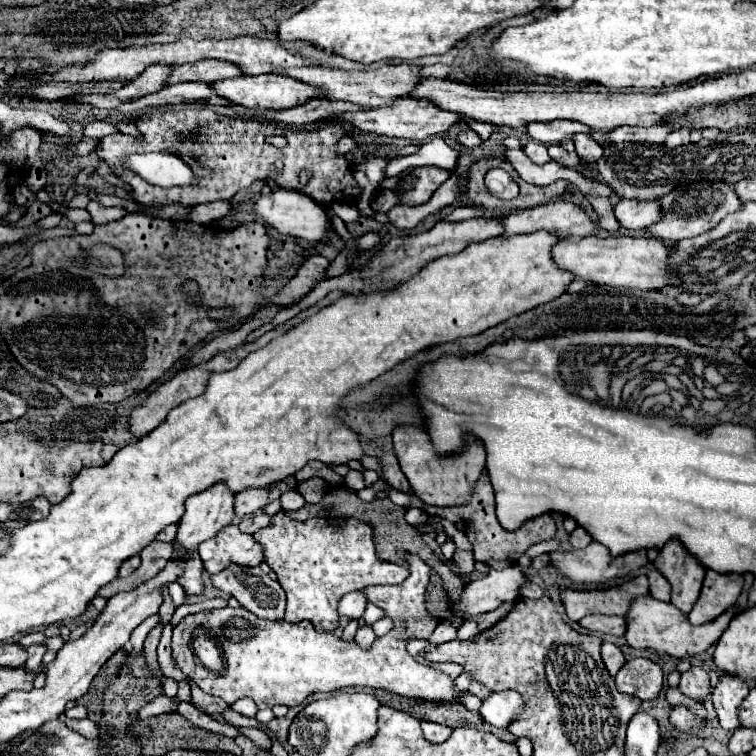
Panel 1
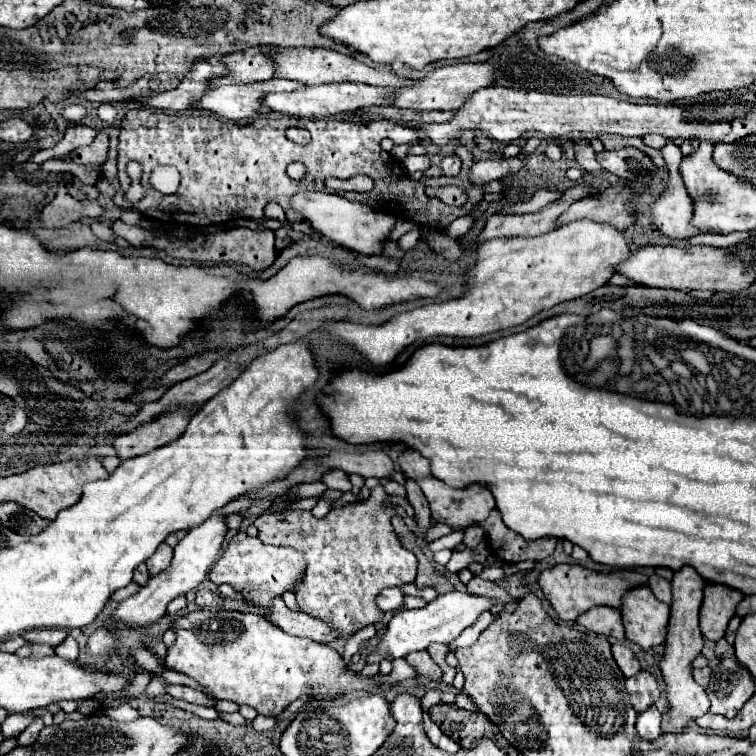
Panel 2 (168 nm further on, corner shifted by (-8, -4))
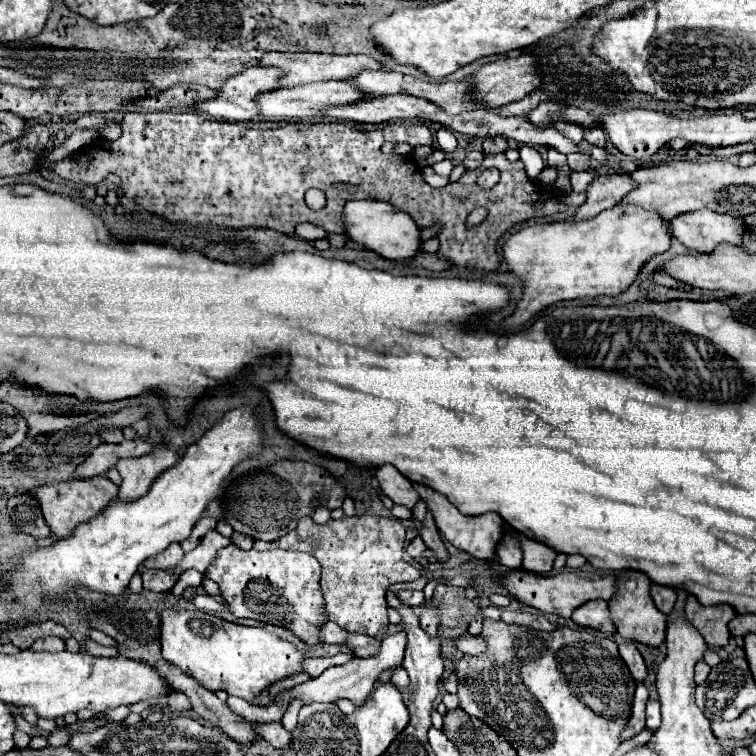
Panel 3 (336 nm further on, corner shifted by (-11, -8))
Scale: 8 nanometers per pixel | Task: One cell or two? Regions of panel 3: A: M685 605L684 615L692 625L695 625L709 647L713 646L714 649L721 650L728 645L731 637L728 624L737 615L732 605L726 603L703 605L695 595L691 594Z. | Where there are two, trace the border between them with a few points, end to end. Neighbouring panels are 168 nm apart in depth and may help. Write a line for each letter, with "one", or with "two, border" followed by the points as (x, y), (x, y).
A: one

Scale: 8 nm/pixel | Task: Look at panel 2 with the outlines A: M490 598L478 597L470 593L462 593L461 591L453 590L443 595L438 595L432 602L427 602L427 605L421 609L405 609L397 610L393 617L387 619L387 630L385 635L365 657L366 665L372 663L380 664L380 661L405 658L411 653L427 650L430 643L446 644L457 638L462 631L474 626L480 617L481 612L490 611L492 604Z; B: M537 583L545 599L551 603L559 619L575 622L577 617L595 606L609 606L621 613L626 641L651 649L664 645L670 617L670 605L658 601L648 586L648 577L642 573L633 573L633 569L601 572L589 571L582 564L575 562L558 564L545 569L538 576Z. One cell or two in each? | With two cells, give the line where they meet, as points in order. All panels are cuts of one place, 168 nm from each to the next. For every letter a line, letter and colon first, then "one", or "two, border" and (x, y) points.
A: one
B: two, border (647, 584), (630, 588), (620, 598), (618, 610)

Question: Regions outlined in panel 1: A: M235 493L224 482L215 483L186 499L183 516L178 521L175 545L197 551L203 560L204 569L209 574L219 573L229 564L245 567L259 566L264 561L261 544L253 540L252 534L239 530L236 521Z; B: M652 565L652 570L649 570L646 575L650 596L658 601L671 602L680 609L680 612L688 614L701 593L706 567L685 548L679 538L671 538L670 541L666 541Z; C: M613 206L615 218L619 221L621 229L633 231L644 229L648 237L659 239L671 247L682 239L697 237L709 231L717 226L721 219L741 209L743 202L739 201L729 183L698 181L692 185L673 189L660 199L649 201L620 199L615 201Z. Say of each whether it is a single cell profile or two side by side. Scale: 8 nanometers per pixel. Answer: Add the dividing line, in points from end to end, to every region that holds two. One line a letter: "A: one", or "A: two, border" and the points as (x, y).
A: two, border (234, 522), (231, 521), (223, 526), (213, 536), (202, 542), (197, 547), (197, 550)
B: two, border (653, 567), (660, 572), (670, 585), (671, 601)
C: two, border (657, 199), (660, 219), (644, 230)

